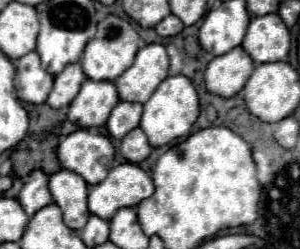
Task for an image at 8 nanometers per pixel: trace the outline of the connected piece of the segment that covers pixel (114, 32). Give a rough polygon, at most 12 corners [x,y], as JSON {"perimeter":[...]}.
{"perimeter":[[107,16],[81,60],[91,80],[115,80],[131,66],[139,34]]}

